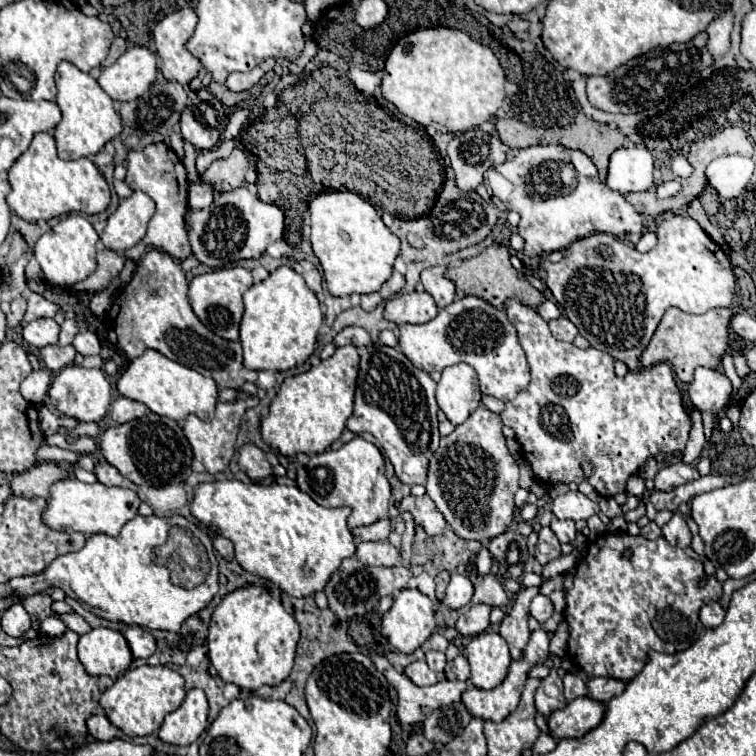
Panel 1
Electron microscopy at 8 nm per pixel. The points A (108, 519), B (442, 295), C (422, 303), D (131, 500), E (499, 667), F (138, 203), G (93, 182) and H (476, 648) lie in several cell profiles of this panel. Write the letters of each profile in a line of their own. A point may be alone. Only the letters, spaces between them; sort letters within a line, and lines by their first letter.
A D
B
C
E H
F
G

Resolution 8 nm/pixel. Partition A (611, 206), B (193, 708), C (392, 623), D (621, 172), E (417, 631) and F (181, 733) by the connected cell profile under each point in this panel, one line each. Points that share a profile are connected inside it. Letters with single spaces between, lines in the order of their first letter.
A
B F
C E
D

